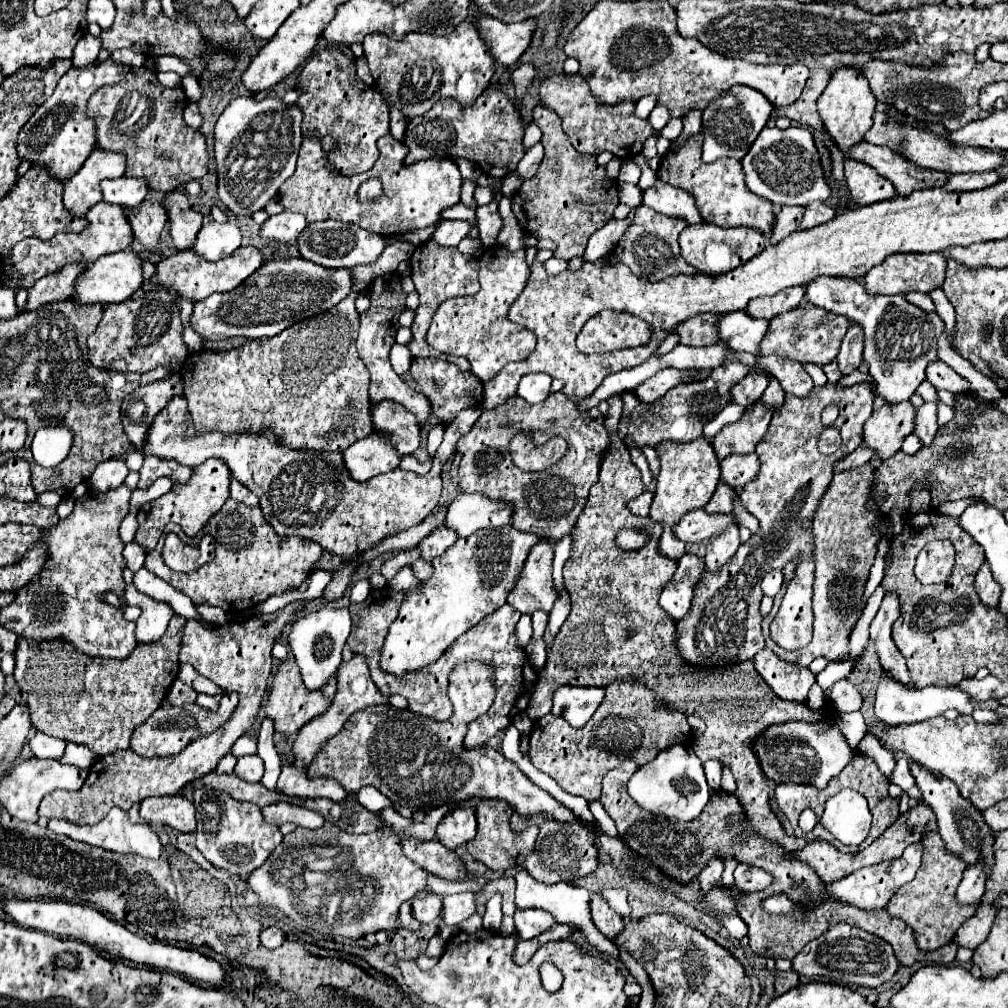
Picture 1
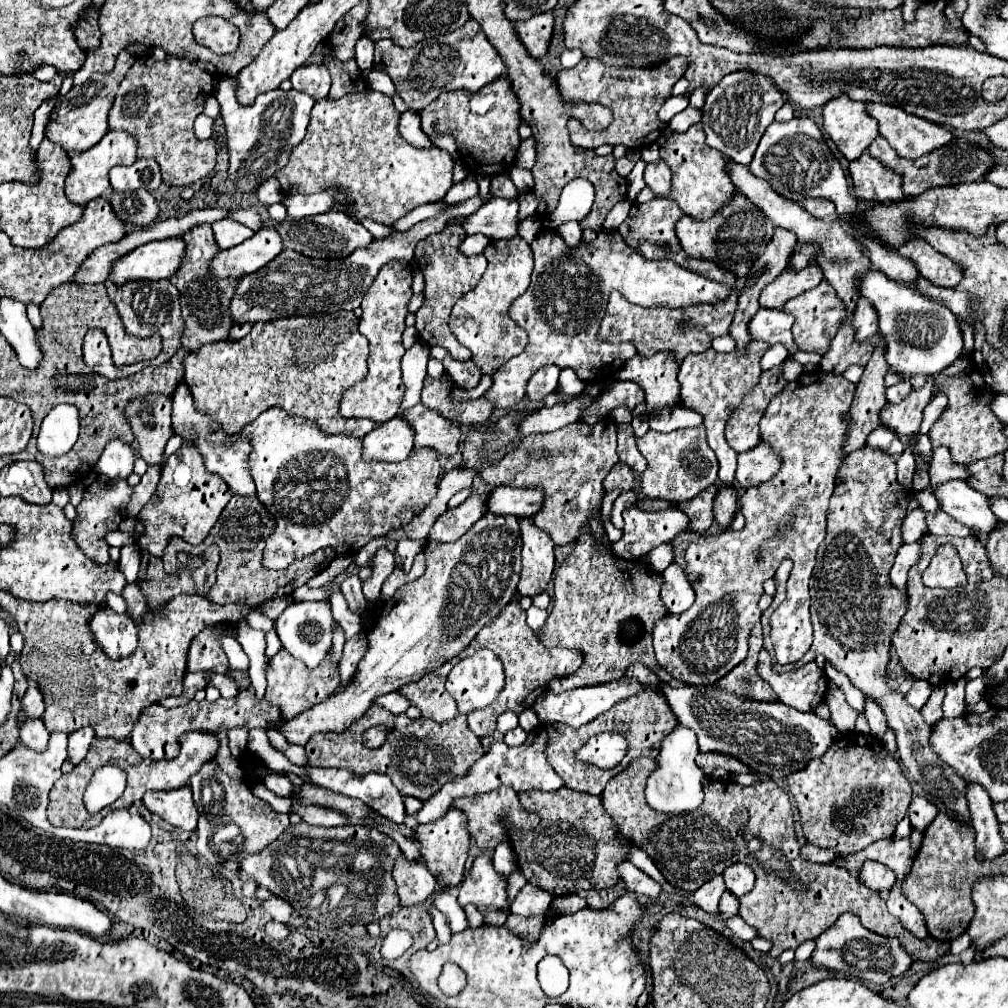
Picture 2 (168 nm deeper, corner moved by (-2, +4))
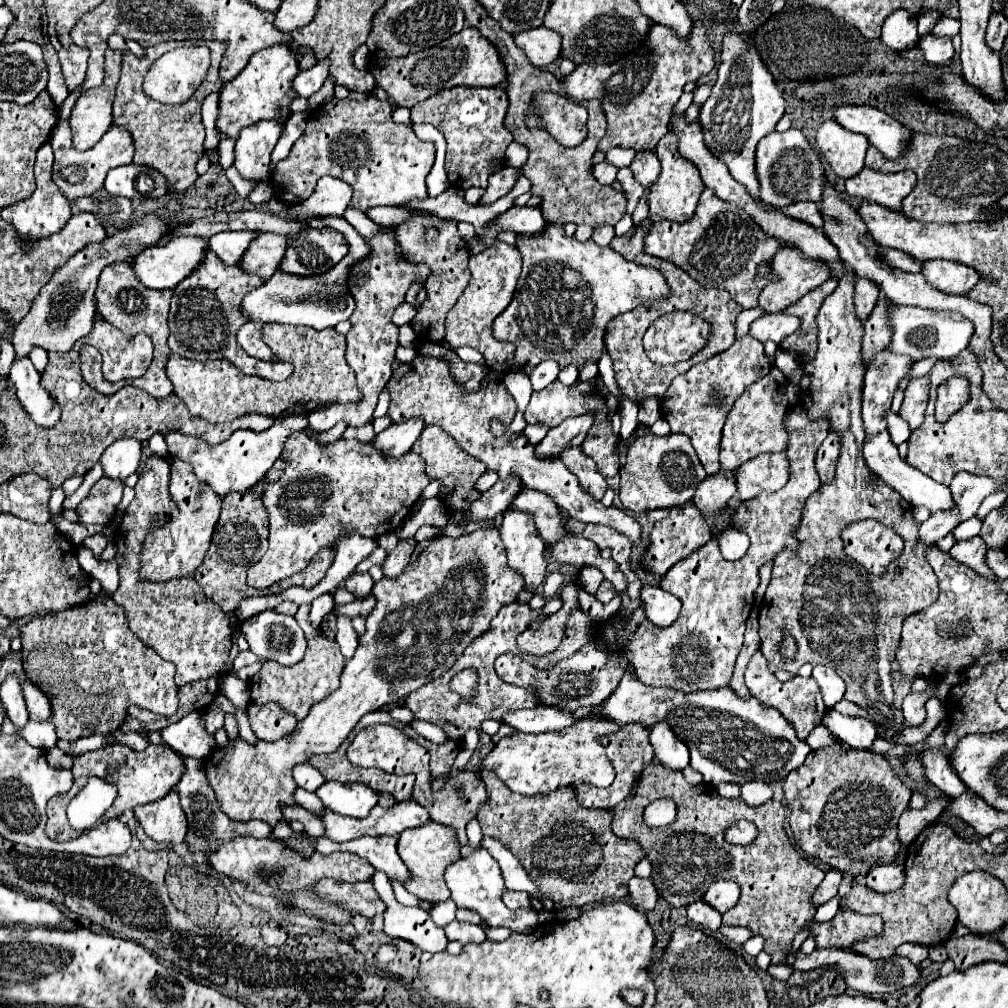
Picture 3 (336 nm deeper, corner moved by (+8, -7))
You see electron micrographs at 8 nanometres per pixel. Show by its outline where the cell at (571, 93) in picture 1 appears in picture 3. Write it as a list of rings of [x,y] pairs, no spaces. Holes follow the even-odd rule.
[[[693,20],[693,32],[685,40],[679,40],[673,28],[651,24],[651,32],[647,32],[645,44],[633,50],[631,56],[621,58],[613,64],[581,64],[573,74],[565,76],[565,88],[569,98],[577,102],[591,100],[591,98],[599,98],[603,102],[603,112],[607,116],[607,134],[601,140],[601,152],[607,152],[611,146],[633,148],[633,150],[641,150],[641,148],[653,150],[655,144],[669,132],[667,124],[671,120],[673,106],[683,94],[683,86],[687,82],[699,82],[701,78],[705,78],[715,66],[713,56],[715,52],[707,40],[705,26],[701,20]]]

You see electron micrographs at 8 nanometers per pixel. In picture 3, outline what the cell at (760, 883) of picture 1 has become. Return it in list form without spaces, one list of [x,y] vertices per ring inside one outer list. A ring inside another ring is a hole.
[[[717,880],[707,888],[707,892],[703,894],[703,900],[709,906],[713,906],[717,912],[725,914],[739,900],[739,884],[733,880]]]

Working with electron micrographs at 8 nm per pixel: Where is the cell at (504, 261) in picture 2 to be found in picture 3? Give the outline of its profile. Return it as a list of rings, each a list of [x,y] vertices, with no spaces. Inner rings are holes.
[[[497,242],[493,248],[487,248],[479,254],[473,254],[469,258],[469,270],[471,270],[471,280],[469,286],[463,290],[461,298],[457,304],[449,310],[447,322],[445,322],[445,342],[453,348],[459,346],[471,346],[479,350],[487,362],[487,366],[493,372],[505,374],[513,368],[515,364],[515,348],[509,342],[499,342],[493,338],[491,324],[493,320],[509,306],[515,284],[521,274],[521,254],[515,246]]]

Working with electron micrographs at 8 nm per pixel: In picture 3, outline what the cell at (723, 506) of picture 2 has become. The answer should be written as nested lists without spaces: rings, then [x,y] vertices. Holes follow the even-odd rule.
[[[721,470],[717,472],[717,476],[707,476],[697,486],[693,502],[703,514],[717,514],[727,506],[735,492],[737,492],[735,474]]]

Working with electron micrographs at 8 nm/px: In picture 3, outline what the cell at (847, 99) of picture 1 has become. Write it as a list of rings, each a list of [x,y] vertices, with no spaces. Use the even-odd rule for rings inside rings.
[[[833,118],[823,122],[817,130],[817,146],[841,178],[851,178],[865,166],[865,152],[869,142],[861,134],[853,134],[839,126]]]

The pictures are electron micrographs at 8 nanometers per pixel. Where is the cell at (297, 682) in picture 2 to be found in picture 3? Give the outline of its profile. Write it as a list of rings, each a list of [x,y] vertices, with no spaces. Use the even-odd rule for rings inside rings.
[[[301,604],[297,614],[295,614],[297,624],[301,626],[301,630],[305,632],[305,638],[307,638],[307,652],[305,652],[303,660],[293,664],[293,666],[281,666],[277,662],[265,662],[261,666],[261,670],[249,678],[249,690],[251,690],[251,702],[253,704],[263,706],[263,704],[275,700],[285,710],[295,714],[297,720],[303,720],[315,702],[323,700],[325,696],[329,696],[333,692],[333,688],[339,686],[339,676],[341,676],[341,670],[345,666],[345,658],[341,656],[337,642],[327,638],[321,628],[311,626],[309,610],[311,610],[309,604]]]

